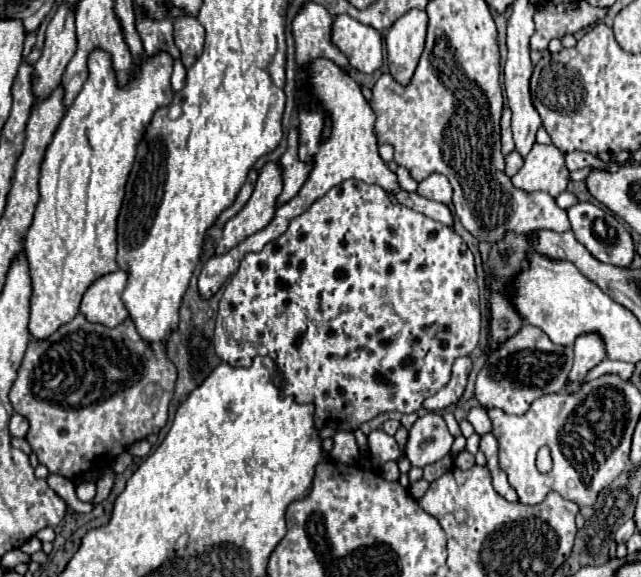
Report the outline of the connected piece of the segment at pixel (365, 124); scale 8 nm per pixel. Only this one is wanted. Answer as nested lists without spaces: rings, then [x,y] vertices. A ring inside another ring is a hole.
[[[328,58],[312,60],[306,66],[306,74],[308,74],[306,84],[296,90],[298,120],[300,120],[300,124],[298,124],[298,132],[300,132],[298,154],[300,154],[302,162],[312,162],[310,176],[308,176],[306,184],[300,188],[300,192],[290,202],[276,208],[276,214],[274,214],[272,222],[264,230],[248,236],[244,242],[240,242],[238,246],[234,246],[226,254],[214,254],[204,262],[202,272],[198,276],[198,290],[200,290],[202,298],[210,298],[214,292],[218,292],[218,288],[224,284],[224,280],[230,278],[238,270],[238,264],[244,258],[244,254],[260,252],[268,242],[280,238],[280,234],[286,232],[286,228],[288,228],[288,224],[290,224],[290,220],[294,216],[302,214],[316,198],[324,196],[332,186],[336,186],[336,184],[340,184],[340,182],[344,182],[348,178],[356,178],[356,180],[362,180],[366,184],[378,184],[388,194],[394,194],[400,204],[404,204],[404,206],[408,206],[408,208],[412,208],[416,212],[422,212],[424,216],[430,216],[430,218],[434,218],[434,220],[438,220],[438,222],[452,228],[452,212],[450,212],[450,208],[446,204],[440,204],[440,202],[422,198],[418,194],[406,192],[398,182],[396,172],[392,172],[388,168],[388,164],[380,158],[376,132],[374,132],[376,114],[374,114],[372,106],[368,104],[368,100],[362,96],[360,86],[356,84],[356,80],[350,78],[350,74],[346,74],[340,66],[336,66]],[[312,102],[316,102],[318,108],[312,110],[310,108]],[[326,120],[332,122],[332,130],[330,130],[330,136],[324,140],[320,136],[322,136]]]

